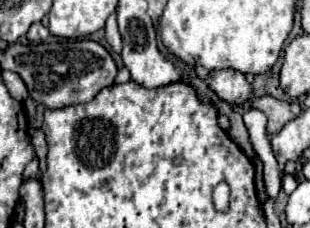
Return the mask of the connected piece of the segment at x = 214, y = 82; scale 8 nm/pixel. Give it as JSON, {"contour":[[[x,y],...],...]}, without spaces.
{"contour":[[[220,69],[210,71],[208,87],[226,103],[244,103],[252,97],[252,87],[240,71]]]}

